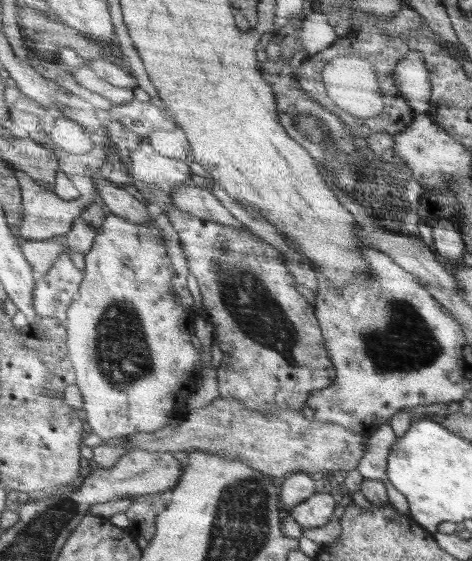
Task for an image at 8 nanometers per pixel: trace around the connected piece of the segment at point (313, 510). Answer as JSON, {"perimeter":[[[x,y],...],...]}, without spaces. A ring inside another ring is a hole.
{"perimeter":[[[317,491],[303,504],[289,509],[287,514],[293,516],[303,529],[322,529],[333,516],[337,502],[331,493]]]}

